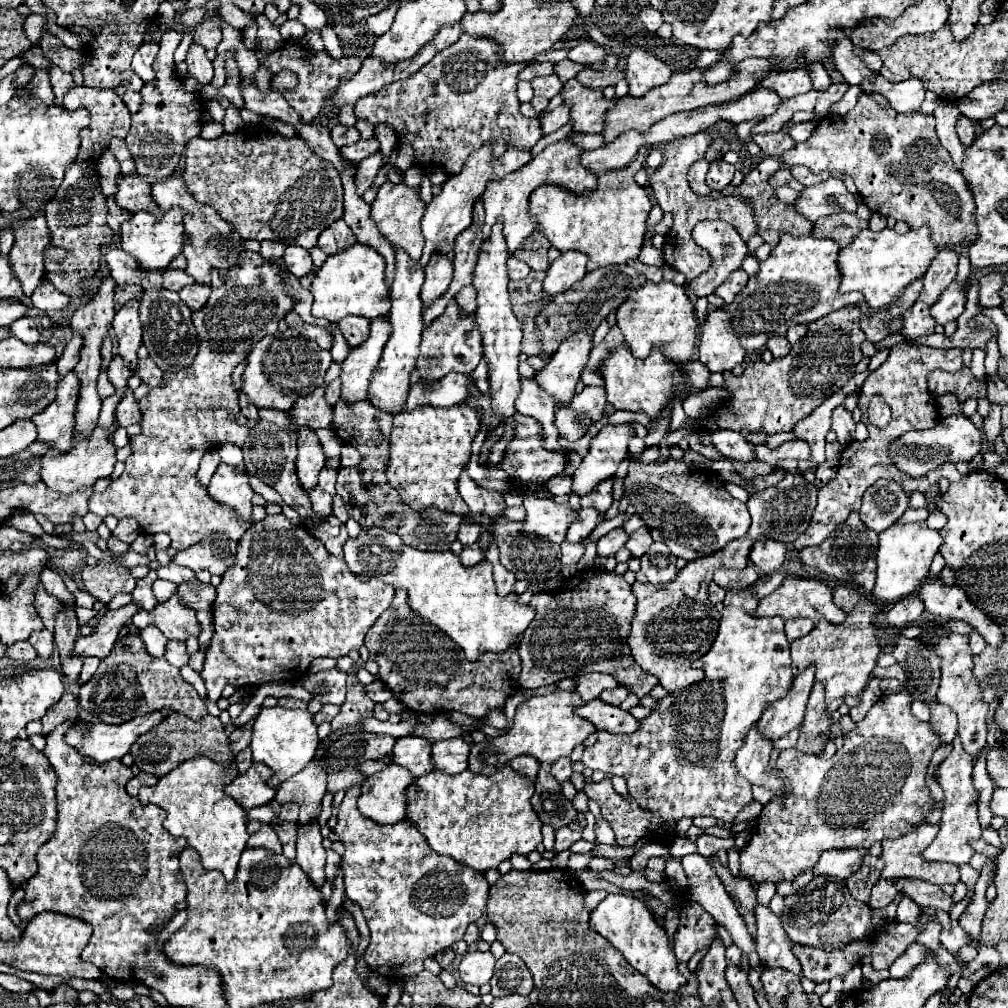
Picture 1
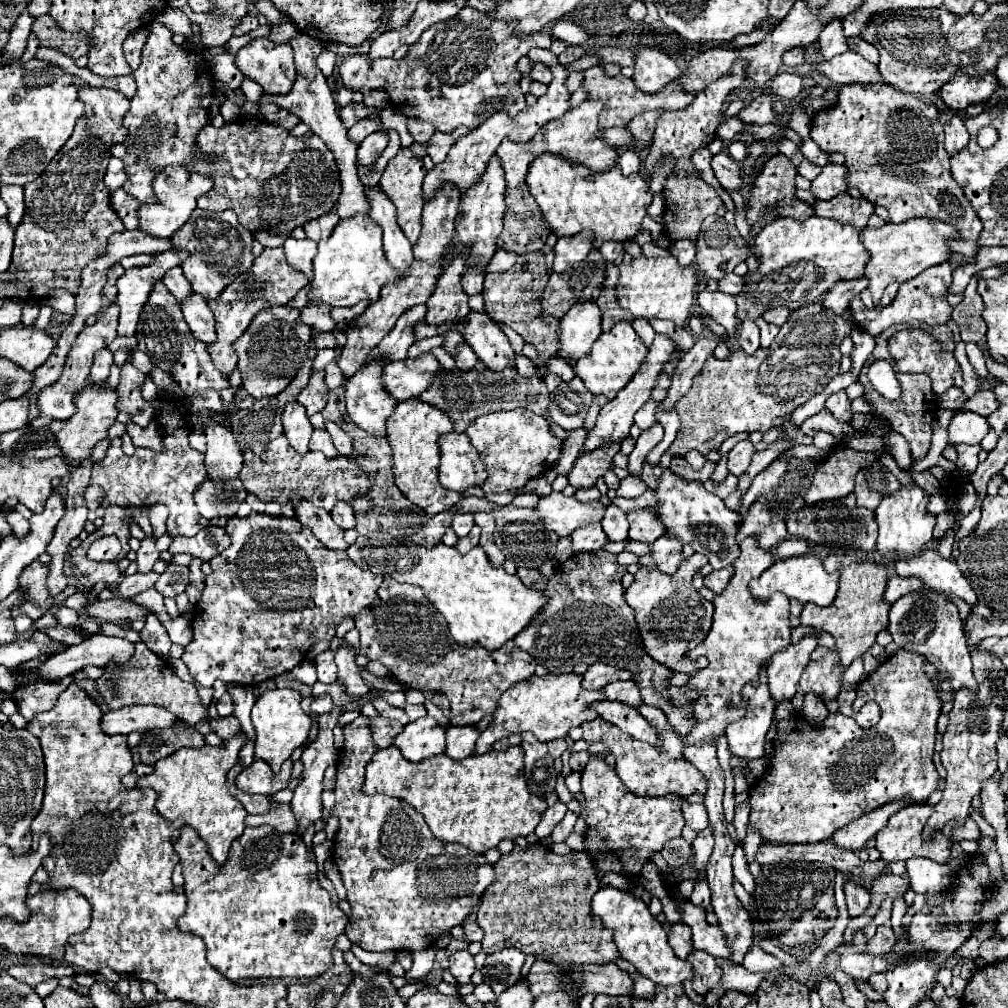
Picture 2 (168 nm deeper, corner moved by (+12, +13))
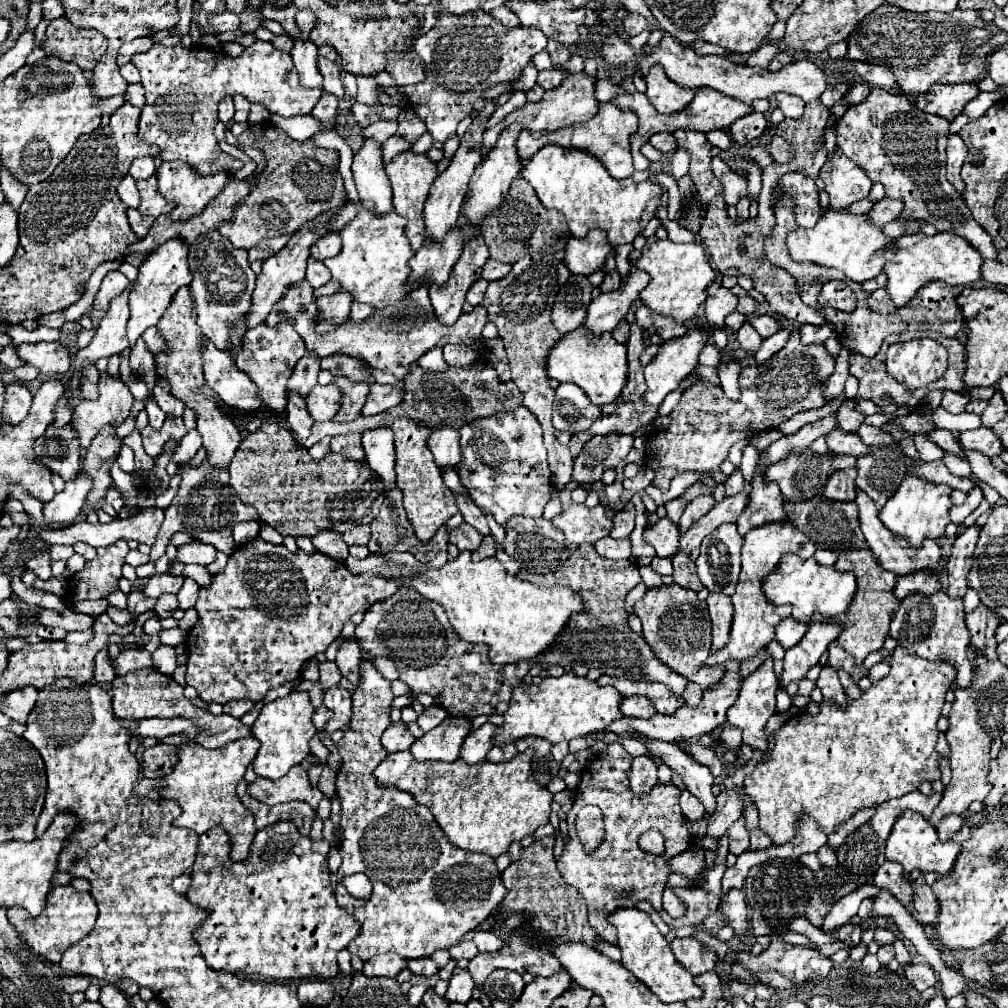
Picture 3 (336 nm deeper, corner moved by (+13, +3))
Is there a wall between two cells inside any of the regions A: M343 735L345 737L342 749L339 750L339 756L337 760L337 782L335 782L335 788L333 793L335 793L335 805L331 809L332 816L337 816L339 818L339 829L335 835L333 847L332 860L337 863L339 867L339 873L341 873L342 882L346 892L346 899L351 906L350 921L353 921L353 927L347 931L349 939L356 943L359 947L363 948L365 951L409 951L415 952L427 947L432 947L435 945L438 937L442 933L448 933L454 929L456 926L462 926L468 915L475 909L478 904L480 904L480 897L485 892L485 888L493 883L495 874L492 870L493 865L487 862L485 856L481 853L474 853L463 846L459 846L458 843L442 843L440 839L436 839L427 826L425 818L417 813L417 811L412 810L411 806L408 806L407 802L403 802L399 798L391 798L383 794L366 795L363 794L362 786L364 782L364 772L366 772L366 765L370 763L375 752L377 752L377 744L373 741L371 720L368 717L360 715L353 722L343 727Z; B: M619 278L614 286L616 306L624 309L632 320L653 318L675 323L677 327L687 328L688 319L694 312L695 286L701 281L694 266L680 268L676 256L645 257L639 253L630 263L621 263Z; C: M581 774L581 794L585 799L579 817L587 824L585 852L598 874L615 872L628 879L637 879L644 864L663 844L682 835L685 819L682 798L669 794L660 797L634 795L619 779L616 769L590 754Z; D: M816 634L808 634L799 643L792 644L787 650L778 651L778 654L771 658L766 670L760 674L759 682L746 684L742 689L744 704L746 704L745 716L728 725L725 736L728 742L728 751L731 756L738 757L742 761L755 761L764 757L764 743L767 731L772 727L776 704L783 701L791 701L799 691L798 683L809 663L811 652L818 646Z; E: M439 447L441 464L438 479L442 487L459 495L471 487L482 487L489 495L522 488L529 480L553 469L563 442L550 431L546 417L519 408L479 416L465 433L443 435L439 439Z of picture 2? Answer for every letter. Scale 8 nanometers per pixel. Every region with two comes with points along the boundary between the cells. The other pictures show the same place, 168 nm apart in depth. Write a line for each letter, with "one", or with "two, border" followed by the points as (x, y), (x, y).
A: one
B: one
C: one
D: two, border (765, 671), (768, 693), (770, 698), (776, 703)
E: two, border (465, 432), (469, 442), (477, 452), (486, 473), (482, 486)

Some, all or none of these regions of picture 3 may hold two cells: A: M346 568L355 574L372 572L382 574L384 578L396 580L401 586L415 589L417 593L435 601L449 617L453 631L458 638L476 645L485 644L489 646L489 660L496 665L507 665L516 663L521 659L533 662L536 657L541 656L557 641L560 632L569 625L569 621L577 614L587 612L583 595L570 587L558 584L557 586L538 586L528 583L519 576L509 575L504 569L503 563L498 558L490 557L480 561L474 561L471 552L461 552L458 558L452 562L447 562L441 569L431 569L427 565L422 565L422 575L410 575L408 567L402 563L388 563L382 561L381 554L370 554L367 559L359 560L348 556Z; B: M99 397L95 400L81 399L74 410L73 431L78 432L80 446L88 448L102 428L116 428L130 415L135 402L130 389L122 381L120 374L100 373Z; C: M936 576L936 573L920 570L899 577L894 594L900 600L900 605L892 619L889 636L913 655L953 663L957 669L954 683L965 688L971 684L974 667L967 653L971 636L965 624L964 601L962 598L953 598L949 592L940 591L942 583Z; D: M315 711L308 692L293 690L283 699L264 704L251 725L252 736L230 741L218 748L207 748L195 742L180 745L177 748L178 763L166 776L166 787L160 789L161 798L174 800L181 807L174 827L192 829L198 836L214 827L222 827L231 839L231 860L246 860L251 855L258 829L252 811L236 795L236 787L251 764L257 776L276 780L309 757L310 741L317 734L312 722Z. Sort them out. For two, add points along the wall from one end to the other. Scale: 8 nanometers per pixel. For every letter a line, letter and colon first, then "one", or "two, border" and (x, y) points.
A: one
B: one
C: two, border (939, 591), (929, 594), (911, 592), (900, 600)
D: two, border (252, 736), (260, 744), (253, 763)

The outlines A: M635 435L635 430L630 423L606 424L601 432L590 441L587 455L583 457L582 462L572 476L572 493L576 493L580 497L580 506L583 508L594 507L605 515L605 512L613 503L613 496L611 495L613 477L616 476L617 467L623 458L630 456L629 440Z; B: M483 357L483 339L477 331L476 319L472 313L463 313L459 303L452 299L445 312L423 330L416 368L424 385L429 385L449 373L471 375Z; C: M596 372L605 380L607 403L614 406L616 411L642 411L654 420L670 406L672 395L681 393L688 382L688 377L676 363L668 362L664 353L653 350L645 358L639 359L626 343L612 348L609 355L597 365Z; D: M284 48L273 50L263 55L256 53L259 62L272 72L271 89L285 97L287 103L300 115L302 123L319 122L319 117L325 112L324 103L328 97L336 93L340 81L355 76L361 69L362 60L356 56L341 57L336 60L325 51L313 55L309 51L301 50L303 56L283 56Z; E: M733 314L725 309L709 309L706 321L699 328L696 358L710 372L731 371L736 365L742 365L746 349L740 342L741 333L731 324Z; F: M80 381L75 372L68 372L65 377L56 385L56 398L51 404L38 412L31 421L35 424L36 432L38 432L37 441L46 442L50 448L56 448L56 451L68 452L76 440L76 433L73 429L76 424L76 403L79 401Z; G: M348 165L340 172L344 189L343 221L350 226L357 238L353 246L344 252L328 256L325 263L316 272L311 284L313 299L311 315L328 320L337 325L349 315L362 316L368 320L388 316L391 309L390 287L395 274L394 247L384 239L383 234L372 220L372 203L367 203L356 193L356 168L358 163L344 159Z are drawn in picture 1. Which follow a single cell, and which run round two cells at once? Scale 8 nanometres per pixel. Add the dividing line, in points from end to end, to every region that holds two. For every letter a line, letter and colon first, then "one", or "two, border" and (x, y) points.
A: two, border (612, 477), (603, 479), (588, 494), (580, 497)
B: one
C: one
D: two, border (272, 74), (282, 69), (291, 70), (295, 74), (295, 86), (283, 94)
E: one
F: one
G: two, border (357, 242), (373, 247), (383, 257), (385, 261), (385, 281), (388, 286)

